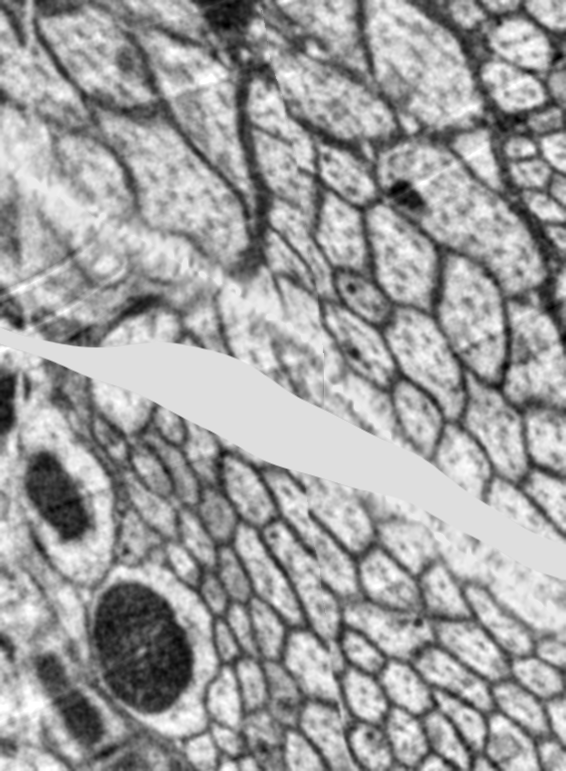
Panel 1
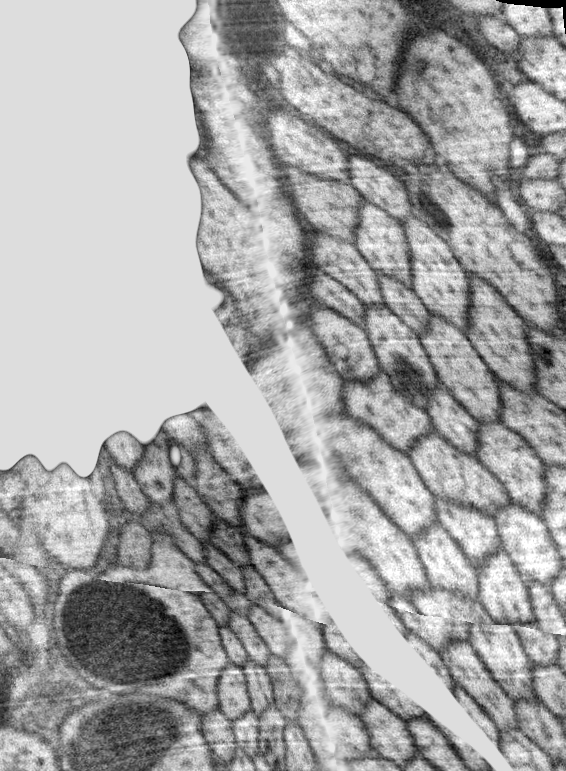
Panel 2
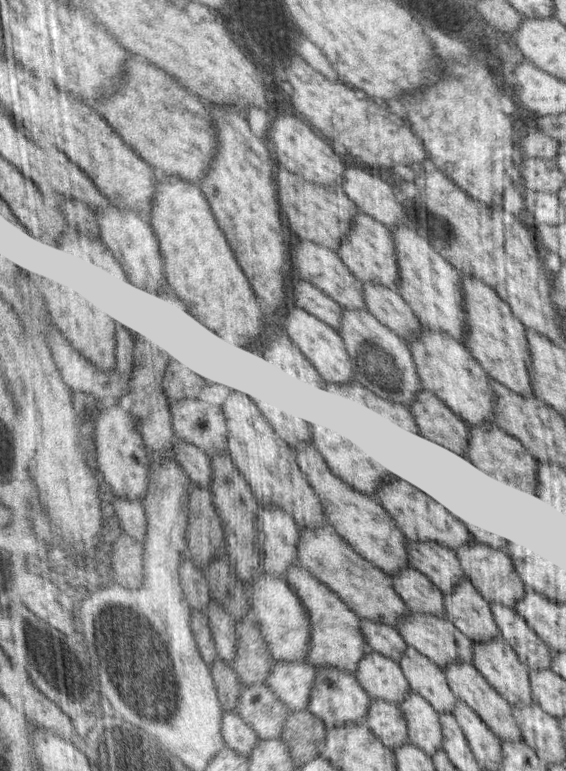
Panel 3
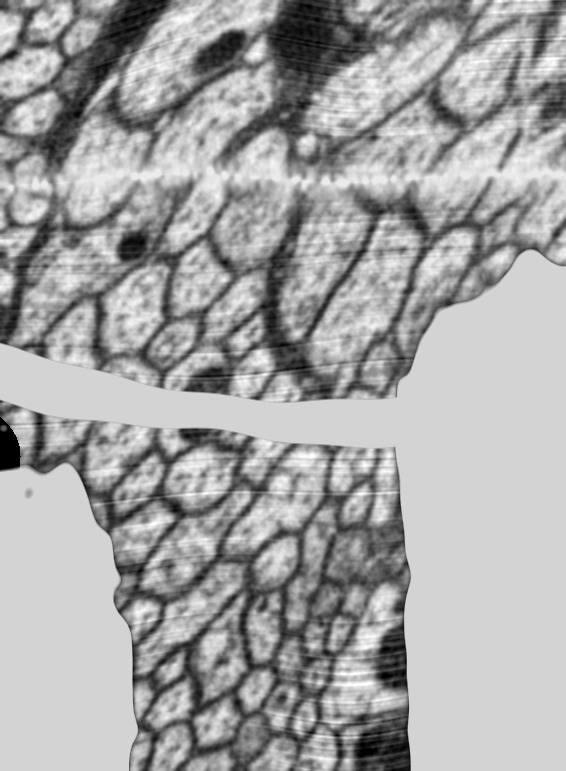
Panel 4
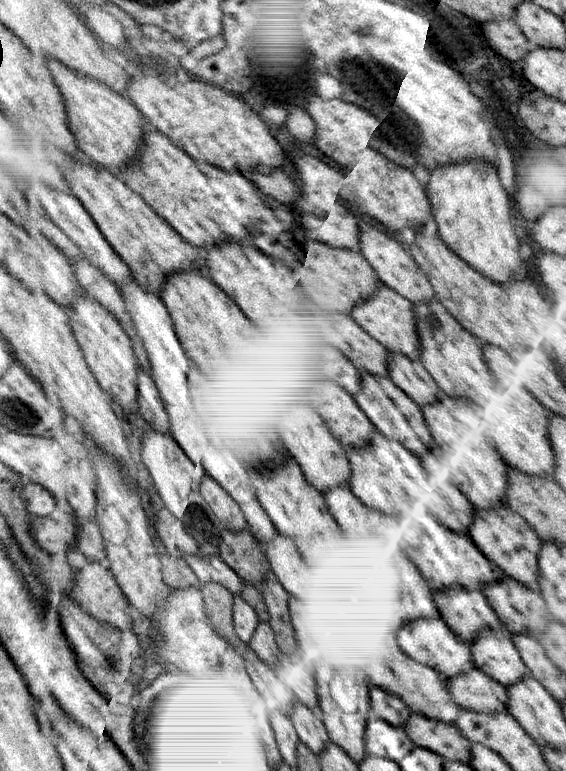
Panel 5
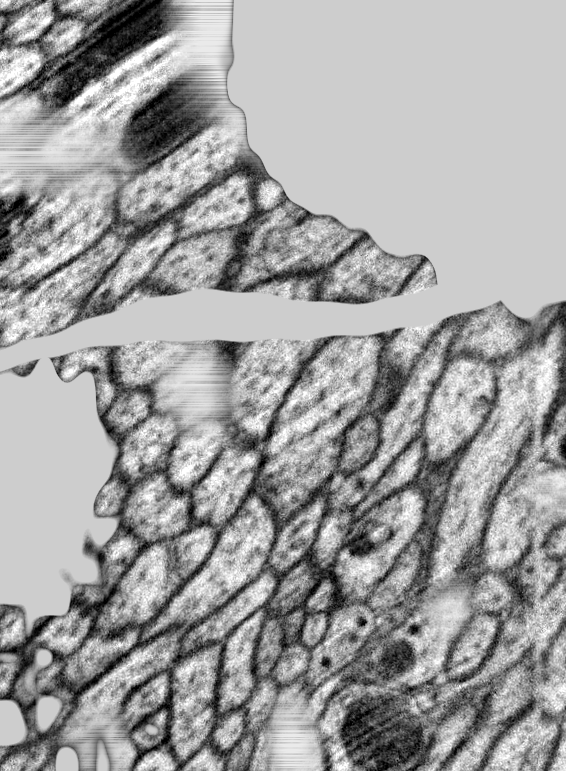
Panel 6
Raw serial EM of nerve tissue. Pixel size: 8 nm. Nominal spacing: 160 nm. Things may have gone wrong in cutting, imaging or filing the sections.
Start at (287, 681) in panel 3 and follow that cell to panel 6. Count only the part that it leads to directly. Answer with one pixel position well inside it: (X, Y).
(229, 730)

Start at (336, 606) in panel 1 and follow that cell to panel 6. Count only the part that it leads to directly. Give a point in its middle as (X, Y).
(192, 705)

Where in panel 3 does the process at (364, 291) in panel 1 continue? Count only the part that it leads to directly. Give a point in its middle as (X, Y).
(386, 306)

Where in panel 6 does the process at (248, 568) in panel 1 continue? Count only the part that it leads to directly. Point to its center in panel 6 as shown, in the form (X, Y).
(237, 680)

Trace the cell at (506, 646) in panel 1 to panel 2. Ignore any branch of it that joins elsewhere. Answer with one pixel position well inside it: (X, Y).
(540, 645)

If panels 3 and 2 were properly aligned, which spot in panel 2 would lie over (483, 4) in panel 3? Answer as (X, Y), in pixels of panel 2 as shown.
(489, 25)

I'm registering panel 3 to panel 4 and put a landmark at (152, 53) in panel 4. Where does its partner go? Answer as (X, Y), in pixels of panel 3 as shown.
(430, 63)

